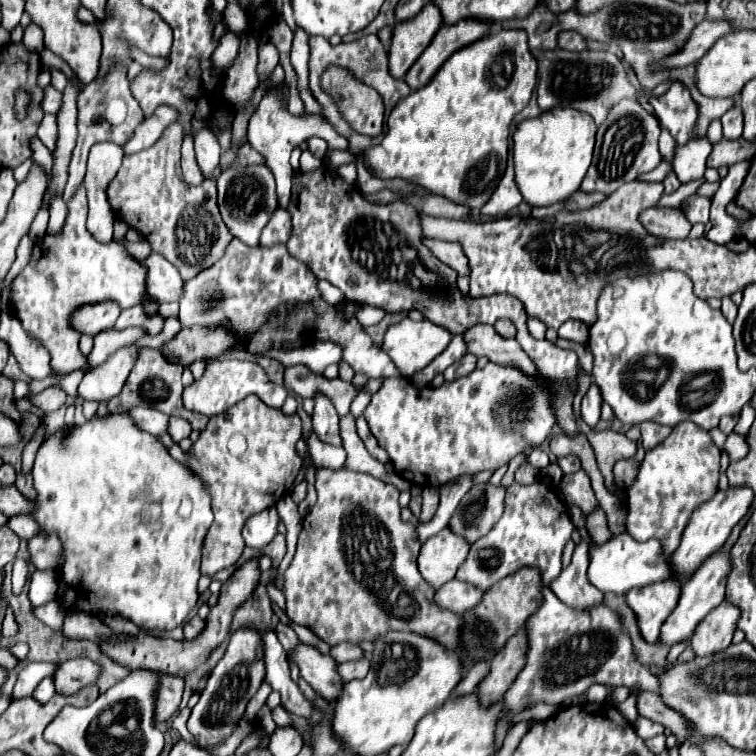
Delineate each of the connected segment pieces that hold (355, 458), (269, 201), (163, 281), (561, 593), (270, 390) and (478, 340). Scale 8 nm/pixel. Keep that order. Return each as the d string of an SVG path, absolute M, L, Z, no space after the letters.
M353 415L341 417L341 437L343 437L343 447L347 451L347 469L363 471L363 473L369 473L369 475L373 475L373 477L377 477L381 481L393 483L399 491L409 489L409 485L407 485L407 481L403 481L403 477L385 475L383 463L369 455L369 451L365 449L363 441L357 435L357 427L355 427L355 417Z
M249 165L249 167L225 169L217 179L217 191L219 191L219 211L231 235L247 245L257 245L261 229L269 221L271 213L277 209L275 181L269 167Z
M151 253L143 265L147 267L147 293L159 303L179 301L183 297L185 281L179 277L179 271L163 259L159 253Z
M581 541L575 547L571 565L561 571L561 575L551 581L553 593L571 609L583 611L583 609L593 609L595 605L603 603L603 593L595 589L587 581L587 565L589 565L589 553L587 553L587 543Z
M209 359L207 361L207 371L201 379L193 381L191 385L185 387L183 391L183 403L187 409L195 409L207 417L217 415L227 411L231 405L235 405L237 401L245 399L247 395L259 395L263 403L267 403L269 407L281 407L283 401L287 399L287 389L283 385L273 383L267 377L267 371L253 363L253 361L235 361L235 359Z
M473 325L463 333L463 339L467 341L467 351L477 357L485 355L493 363L515 363L525 373L537 375L533 361L525 355L521 345L515 339L501 337L491 325Z

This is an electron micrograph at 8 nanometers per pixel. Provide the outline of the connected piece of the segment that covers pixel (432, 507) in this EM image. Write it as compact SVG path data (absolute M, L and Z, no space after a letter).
M423 489L423 513L419 521L429 521L439 505L439 489Z

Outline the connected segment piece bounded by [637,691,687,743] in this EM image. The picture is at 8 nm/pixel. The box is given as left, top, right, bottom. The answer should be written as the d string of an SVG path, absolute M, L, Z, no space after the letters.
M653 691L639 693L637 711L639 711L639 715L669 727L671 733L675 733L675 737L681 743L687 741L687 723L683 721L683 715L675 713L675 709L671 709L667 703L663 703L659 693L653 693Z

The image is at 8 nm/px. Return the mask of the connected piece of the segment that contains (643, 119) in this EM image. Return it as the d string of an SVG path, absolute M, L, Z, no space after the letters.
M623 99L609 111L605 123L599 125L593 163L591 169L587 171L587 177L583 179L581 191L583 193L599 191L603 195L611 195L615 189L619 189L619 185L625 185L637 179L639 175L653 171L663 161L659 153L659 135L661 127L657 119L649 115L639 103Z

